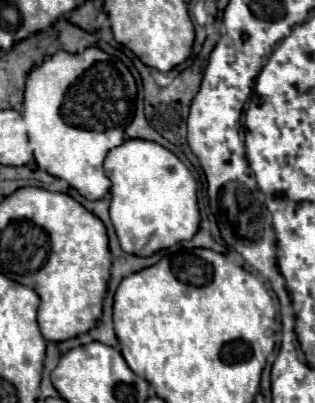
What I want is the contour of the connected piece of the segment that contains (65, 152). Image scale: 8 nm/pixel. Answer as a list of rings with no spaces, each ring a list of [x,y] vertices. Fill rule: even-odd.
[[[96,46],[76,54],[60,50],[52,56],[44,56],[42,64],[34,66],[26,78],[22,102],[22,118],[28,126],[28,140],[34,150],[36,164],[48,174],[66,180],[68,188],[76,188],[86,200],[104,198],[110,192],[110,180],[104,174],[102,162],[112,148],[124,142],[126,128],[136,112],[136,92],[136,80],[122,60],[102,52]]]

